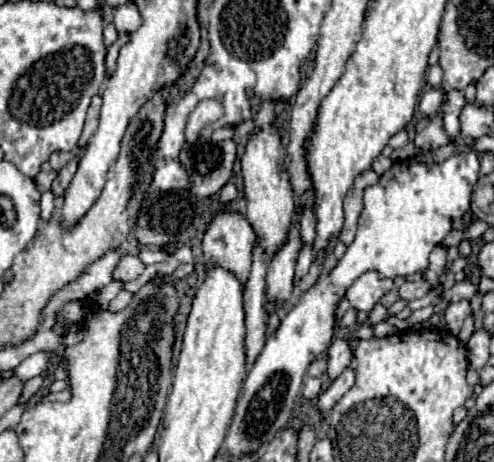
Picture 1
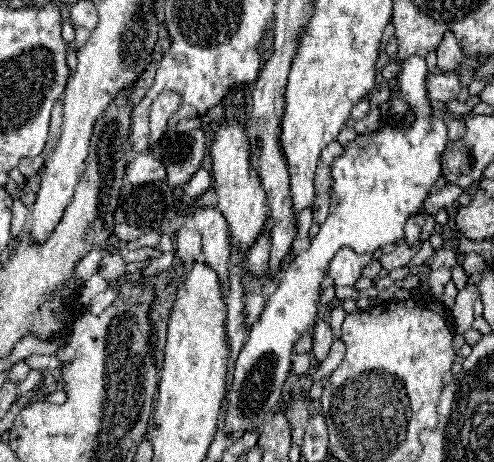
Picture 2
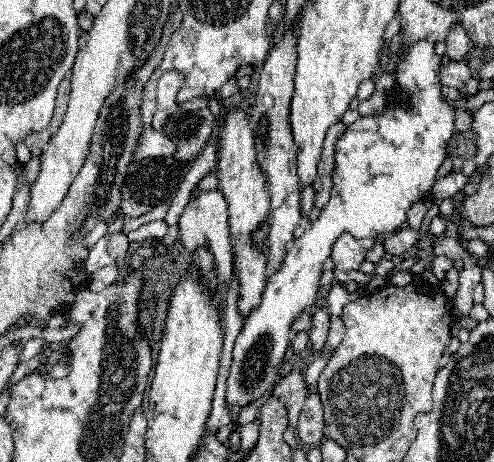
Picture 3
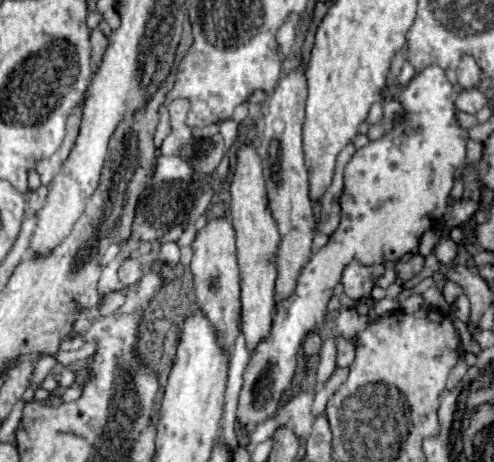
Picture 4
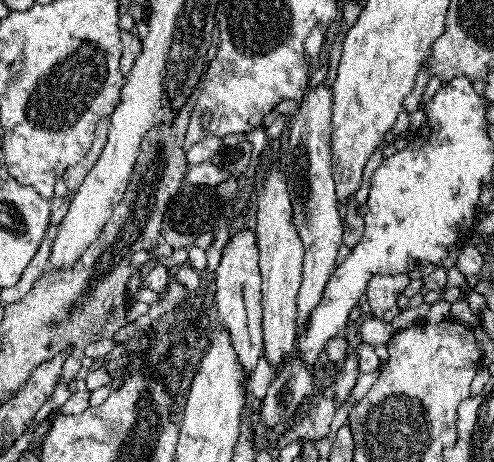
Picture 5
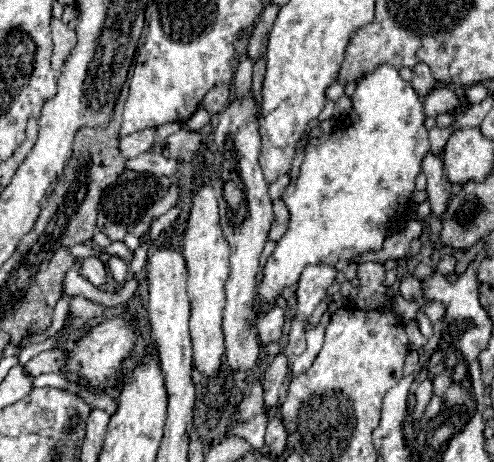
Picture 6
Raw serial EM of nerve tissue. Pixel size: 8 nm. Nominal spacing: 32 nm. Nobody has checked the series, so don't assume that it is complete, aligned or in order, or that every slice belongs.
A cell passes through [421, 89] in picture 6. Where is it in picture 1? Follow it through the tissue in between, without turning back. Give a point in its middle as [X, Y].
[489, 89]

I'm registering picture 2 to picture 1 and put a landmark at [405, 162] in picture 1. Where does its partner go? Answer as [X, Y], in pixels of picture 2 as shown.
[371, 134]

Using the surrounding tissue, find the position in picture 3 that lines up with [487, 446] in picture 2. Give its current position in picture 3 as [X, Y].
[481, 434]

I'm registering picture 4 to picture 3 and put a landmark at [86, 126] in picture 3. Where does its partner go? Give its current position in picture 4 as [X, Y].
[96, 149]

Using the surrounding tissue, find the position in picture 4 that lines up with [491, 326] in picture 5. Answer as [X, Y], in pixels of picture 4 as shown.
[468, 314]

